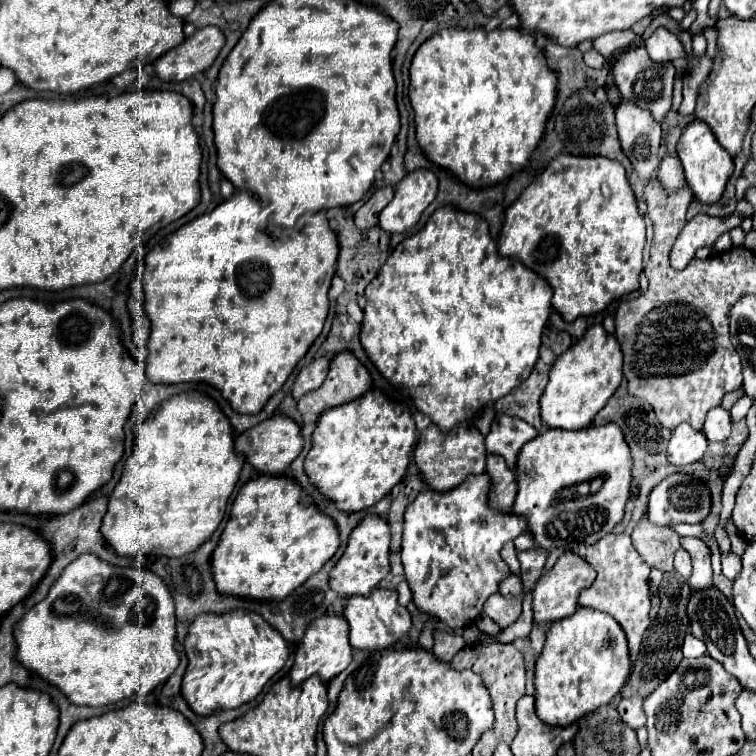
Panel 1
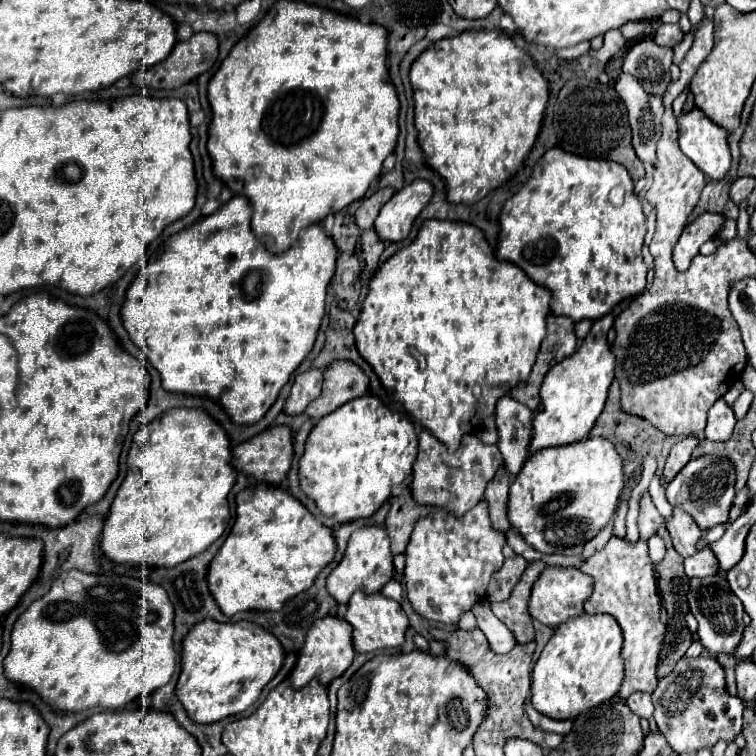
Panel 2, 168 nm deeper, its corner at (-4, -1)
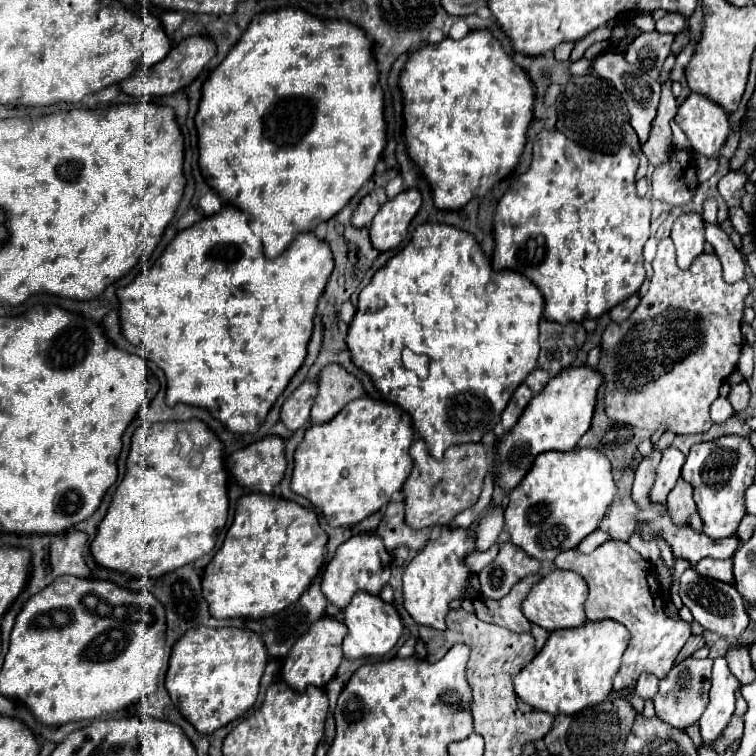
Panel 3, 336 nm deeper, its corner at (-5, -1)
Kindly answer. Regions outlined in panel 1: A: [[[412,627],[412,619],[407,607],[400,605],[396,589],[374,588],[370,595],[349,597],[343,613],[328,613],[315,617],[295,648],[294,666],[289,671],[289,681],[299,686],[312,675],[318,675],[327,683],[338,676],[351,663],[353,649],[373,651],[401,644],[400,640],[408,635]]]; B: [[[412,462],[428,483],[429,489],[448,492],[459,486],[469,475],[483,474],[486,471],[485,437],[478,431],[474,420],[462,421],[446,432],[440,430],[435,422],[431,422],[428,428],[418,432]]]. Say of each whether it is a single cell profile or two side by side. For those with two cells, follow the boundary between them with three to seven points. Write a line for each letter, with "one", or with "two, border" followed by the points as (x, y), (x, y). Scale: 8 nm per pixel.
A: two, border (342, 614), (348, 624), (348, 641), (353, 648)
B: one

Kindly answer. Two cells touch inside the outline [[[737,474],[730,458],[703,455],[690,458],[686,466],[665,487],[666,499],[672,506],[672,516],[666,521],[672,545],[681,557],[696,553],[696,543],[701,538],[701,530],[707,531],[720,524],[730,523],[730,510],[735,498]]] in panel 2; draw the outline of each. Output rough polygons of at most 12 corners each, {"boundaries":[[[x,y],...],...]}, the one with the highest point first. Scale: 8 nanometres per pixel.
{"boundaries":[[[690,458],[665,487],[707,531],[730,523],[730,458]],[[681,506],[666,524],[681,557],[697,552],[701,529]]]}

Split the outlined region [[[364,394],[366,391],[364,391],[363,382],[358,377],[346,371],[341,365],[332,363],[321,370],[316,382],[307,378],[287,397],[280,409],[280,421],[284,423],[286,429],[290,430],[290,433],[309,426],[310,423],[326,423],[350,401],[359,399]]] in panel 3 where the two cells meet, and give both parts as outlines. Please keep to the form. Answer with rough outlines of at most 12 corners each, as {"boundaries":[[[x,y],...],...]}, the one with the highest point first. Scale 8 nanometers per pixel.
{"boundaries":[[[326,365],[310,411],[330,421],[364,396],[363,382],[341,365]],[[307,378],[283,403],[290,433],[311,423],[318,382]]]}

